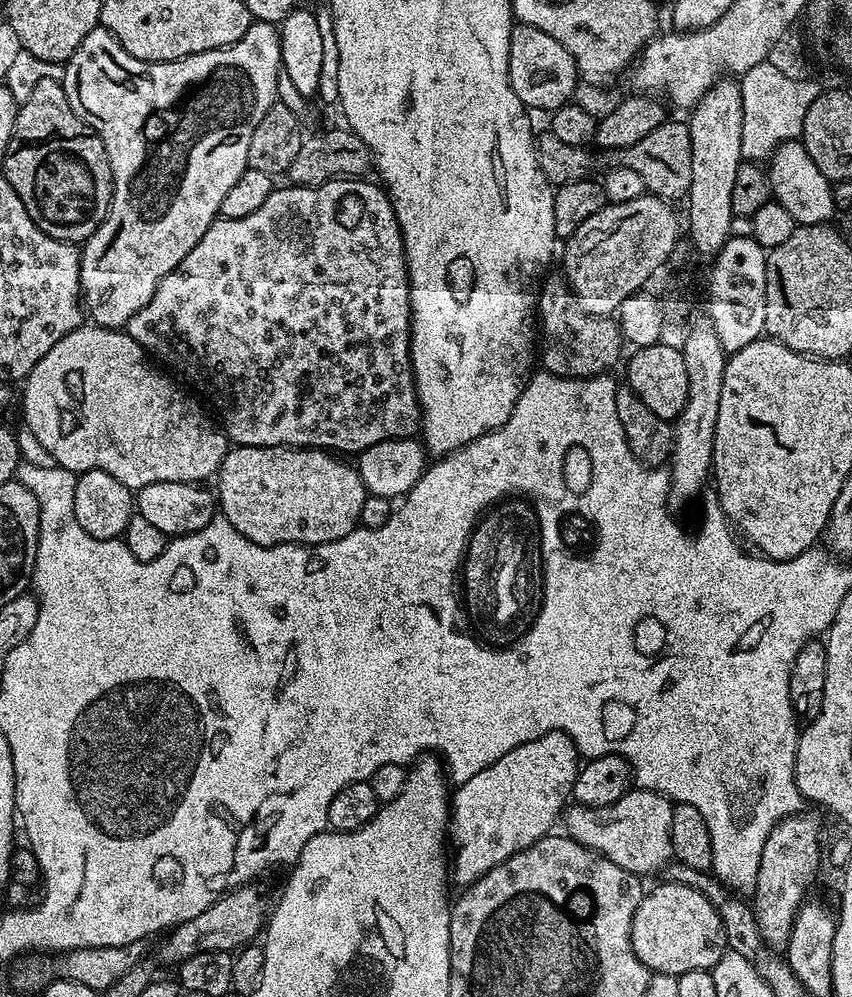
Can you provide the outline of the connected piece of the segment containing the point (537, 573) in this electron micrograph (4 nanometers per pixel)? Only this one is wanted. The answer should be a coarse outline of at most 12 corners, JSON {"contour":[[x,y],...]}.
{"contour":[[538,512],[483,513],[462,565],[475,635],[511,646],[544,600]]}

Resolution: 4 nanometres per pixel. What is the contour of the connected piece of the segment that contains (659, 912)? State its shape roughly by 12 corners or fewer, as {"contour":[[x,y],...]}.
{"contour":[[698,890],[645,891],[632,923],[648,971],[710,970],[728,948]]}

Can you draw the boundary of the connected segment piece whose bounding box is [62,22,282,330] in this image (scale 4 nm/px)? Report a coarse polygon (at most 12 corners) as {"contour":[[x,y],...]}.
{"contour":[[280,29],[63,65],[102,138],[82,303],[120,330],[198,246],[277,103]]}

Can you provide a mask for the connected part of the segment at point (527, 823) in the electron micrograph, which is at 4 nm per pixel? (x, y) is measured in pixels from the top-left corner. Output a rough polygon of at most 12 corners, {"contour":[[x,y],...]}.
{"contour":[[565,732],[450,796],[451,879],[549,835],[582,767]]}

